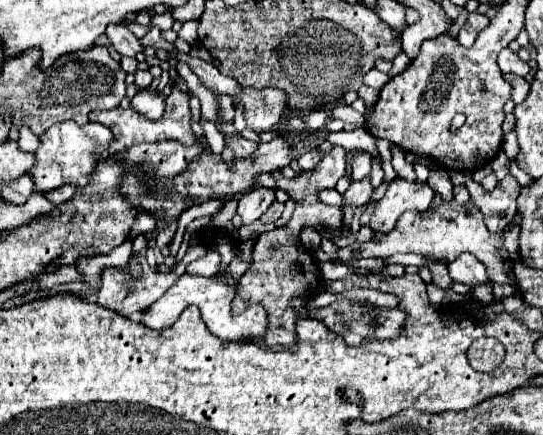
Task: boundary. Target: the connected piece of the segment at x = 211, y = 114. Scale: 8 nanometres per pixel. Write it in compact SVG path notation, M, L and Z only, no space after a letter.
M179 64L179 66L177 66L177 72L185 78L189 90L201 100L201 118L207 118L207 120L211 120L211 122L221 122L215 94L213 94L211 90L207 90L207 88L197 80L197 76L189 70L189 66Z

